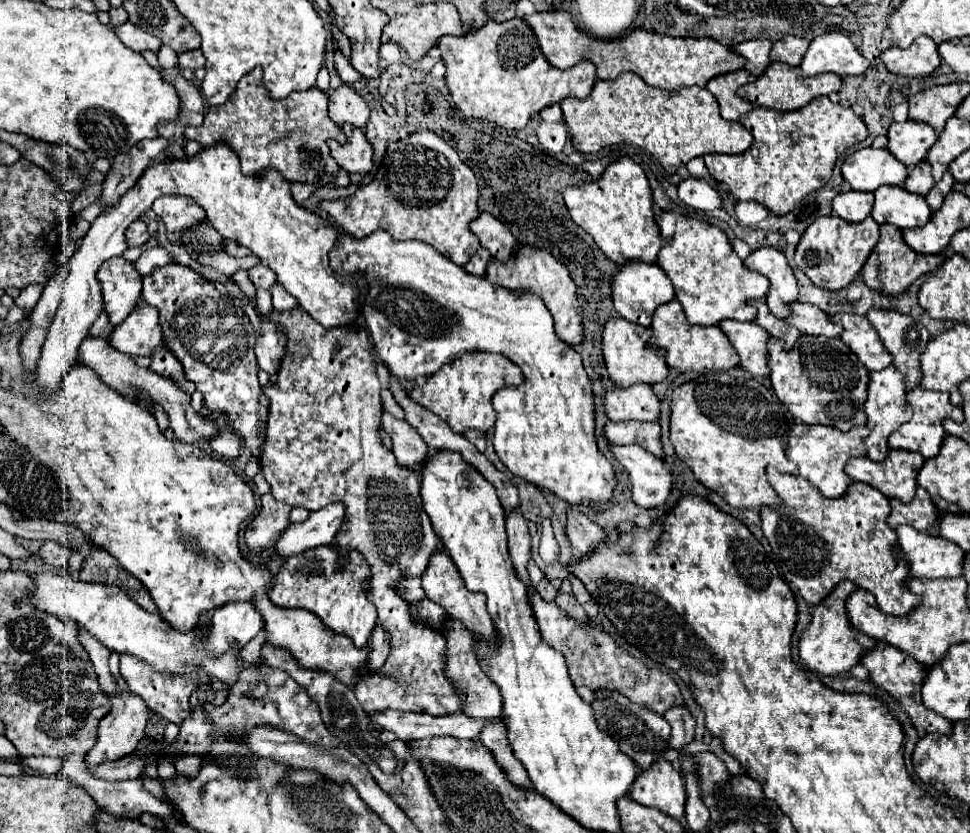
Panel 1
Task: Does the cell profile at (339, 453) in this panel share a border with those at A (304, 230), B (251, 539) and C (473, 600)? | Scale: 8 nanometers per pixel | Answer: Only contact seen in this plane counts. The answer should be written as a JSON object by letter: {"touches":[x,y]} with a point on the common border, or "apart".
{"A":{"touches":[321,323]},"B":{"touches":[279,500]},"C":{"touches":[429,560]}}

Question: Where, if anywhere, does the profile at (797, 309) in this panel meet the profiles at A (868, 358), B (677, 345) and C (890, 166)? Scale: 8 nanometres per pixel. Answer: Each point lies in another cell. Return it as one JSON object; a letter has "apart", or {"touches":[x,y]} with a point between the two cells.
{"A":{"touches":[838,323]},"B":"apart","C":"apart"}

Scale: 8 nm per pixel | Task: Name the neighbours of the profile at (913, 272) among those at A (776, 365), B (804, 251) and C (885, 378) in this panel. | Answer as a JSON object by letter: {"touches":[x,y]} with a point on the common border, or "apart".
{"A":"apart","B":{"touches":[871,251]},"C":"apart"}

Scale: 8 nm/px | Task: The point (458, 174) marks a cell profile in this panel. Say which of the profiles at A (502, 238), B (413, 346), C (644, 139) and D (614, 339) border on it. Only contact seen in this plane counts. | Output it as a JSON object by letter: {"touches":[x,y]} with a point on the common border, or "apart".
{"A":{"touches":[471,231]},"B":{"touches":[404,240]},"C":"apart","D":"apart"}

